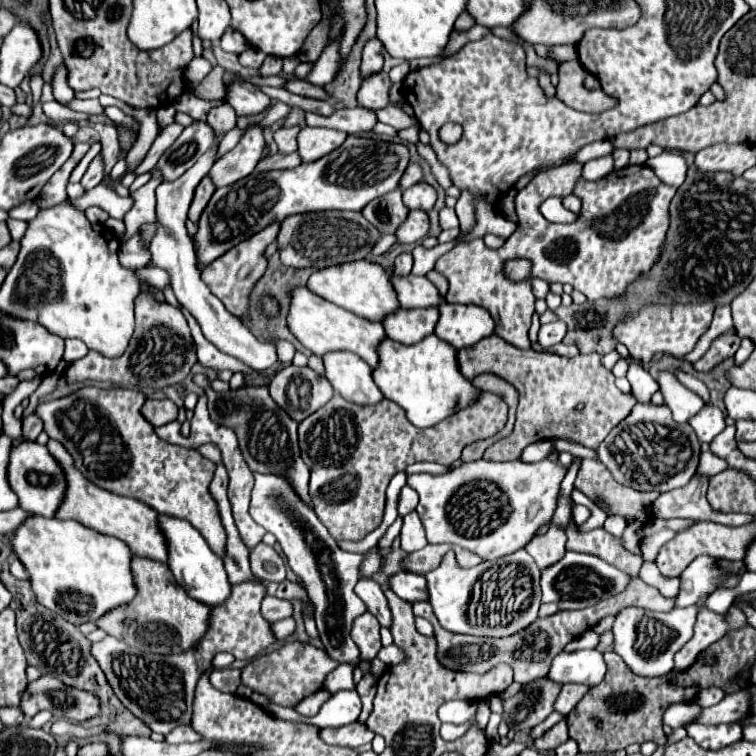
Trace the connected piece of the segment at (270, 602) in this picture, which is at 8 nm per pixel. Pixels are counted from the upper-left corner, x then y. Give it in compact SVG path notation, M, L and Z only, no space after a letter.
M265 596L261 602L261 614L269 620L269 622L277 622L283 618L289 618L293 614L293 606L289 600L281 600L275 596Z

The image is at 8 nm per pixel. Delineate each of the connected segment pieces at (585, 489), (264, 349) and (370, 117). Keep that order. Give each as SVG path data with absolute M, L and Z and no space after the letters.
M583 460L581 462L581 468L579 468L579 474L577 474L577 480L575 480L575 488L579 488L585 496L589 496L591 500L595 498L603 498L609 506L611 506L611 514L619 514L619 516L625 516L627 518L627 530L625 530L625 548L635 552L635 554L641 554L639 552L639 538L637 538L637 530L645 524L647 520L647 512L645 508L659 496L657 490L651 490L651 492L639 492L639 490L633 490L631 486L621 486L613 476L611 472L601 464L601 462L595 462L595 460Z
M215 146L213 150L209 150L209 152L207 152L193 168L189 168L179 180L163 182L163 184L157 188L157 222L159 222L159 230L157 230L157 234L155 234L153 242L151 242L151 248L149 248L149 250L151 250L151 256L153 256L151 260L153 260L155 266L167 270L177 300L195 316L195 320L199 322L199 326L201 326L201 330L203 330L203 336L205 336L215 348L219 348L221 352L225 352L225 354L229 354L229 356L233 356L233 358L245 362L247 366L251 366L251 368L255 368L255 370L263 370L263 368L269 368L269 366L273 366L273 364L277 362L275 346L273 346L271 342L259 342L259 340L257 340L235 316L231 316L231 314L225 310L225 306L209 292L207 284L201 280L201 270L197 268L197 260L195 260L195 252L193 252L193 242L191 242L191 238L189 238L189 234L187 234L187 230L185 230L187 210L189 210L191 200L193 200L193 192L195 192L197 184L201 182L201 178L211 170L211 166L213 166L213 162L215 162L215 150L217 150L217 146Z
M337 108L331 116L319 116L309 112L307 114L307 126L323 126L323 128L335 128L345 134L359 134L369 132L375 126L377 118L367 108Z

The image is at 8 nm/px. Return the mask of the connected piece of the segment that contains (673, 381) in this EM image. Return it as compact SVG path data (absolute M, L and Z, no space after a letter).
M661 370L657 376L657 384L659 384L659 392L665 398L665 404L669 406L669 410L673 412L673 420L675 422L689 422L705 404L703 400L687 390L671 372Z

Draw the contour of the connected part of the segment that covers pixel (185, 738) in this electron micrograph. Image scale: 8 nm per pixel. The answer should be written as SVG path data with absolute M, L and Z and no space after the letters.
M177 726L171 734L165 736L165 742L169 744L181 744L181 742L197 742L199 734L191 726Z

